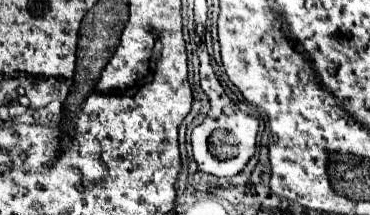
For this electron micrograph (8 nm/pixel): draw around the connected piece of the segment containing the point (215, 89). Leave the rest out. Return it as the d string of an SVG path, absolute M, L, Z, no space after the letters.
M203 43L199 45L198 57L200 57L200 85L204 93L210 97L210 113L204 119L202 125L192 129L192 153L194 161L198 163L200 171L216 175L216 177L232 177L244 171L248 161L254 157L256 151L256 133L258 133L258 119L240 111L232 99L226 95L224 87L214 75L214 69L210 65L210 57L206 53Z

